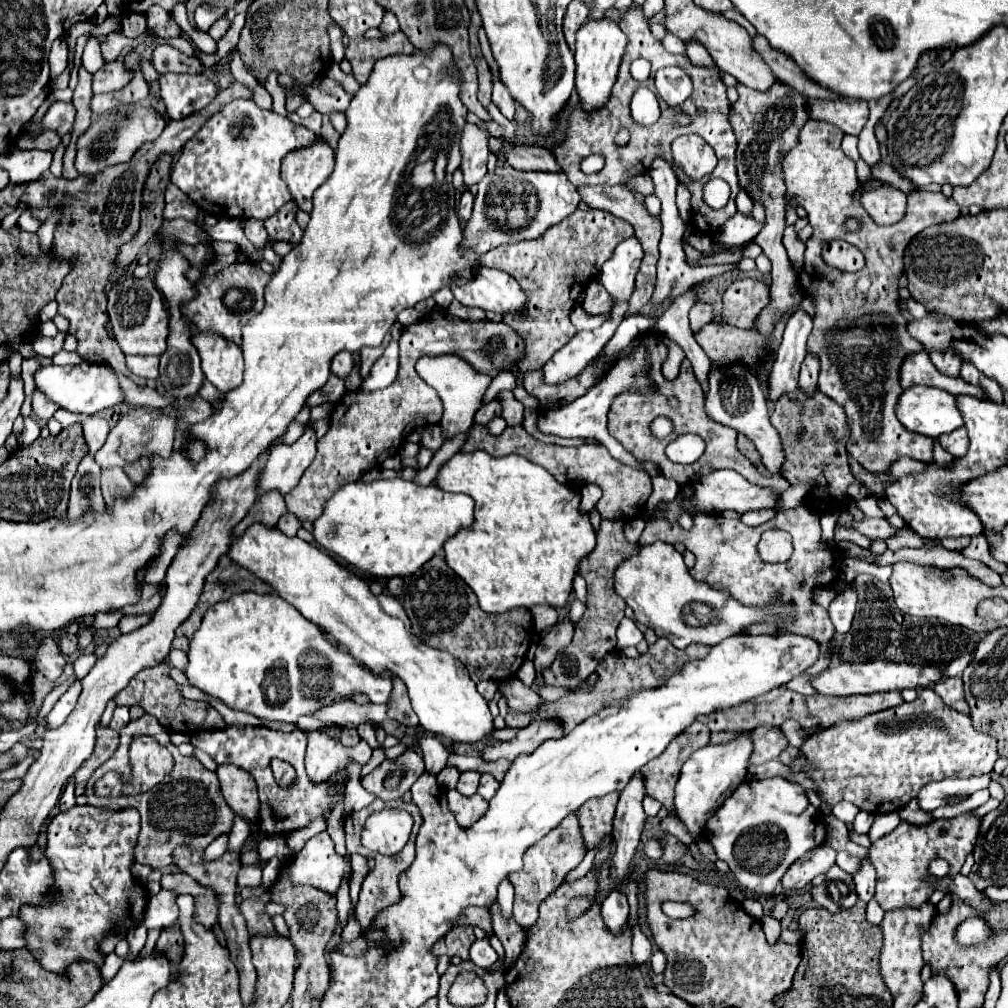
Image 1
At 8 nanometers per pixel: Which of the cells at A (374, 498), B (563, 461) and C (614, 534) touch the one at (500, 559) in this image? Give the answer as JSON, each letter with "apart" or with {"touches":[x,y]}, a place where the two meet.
{"A":{"touches":[472,510]},"B":{"touches":[521,457]},"C":{"touches":[590,553]}}

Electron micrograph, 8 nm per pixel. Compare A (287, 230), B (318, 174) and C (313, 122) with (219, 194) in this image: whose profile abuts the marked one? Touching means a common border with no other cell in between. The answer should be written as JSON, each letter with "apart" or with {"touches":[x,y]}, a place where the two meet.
{"A":{"touches":[278,209]},"B":{"touches":[281,164]},"C":{"touches":[303,125]}}

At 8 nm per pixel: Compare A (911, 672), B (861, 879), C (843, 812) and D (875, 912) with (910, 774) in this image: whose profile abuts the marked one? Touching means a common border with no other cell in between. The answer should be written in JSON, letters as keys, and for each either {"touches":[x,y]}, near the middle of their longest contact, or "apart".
{"A":{"touches":[925,689]},"B":"apart","C":{"touches":[849,801]},"D":"apart"}

